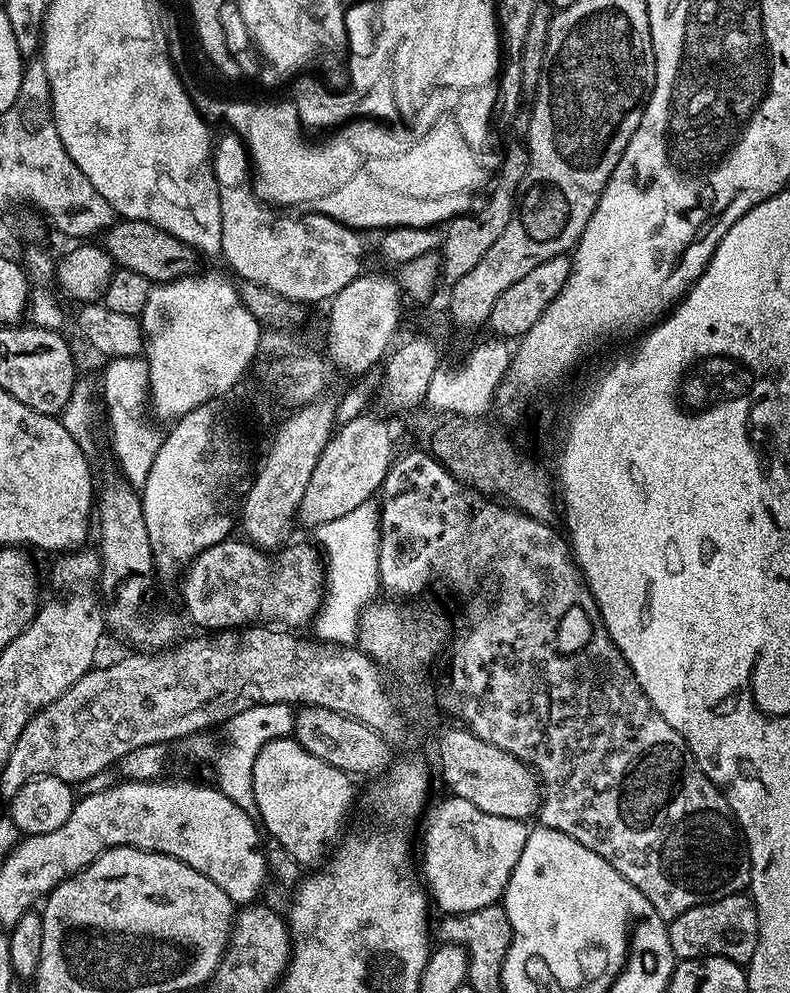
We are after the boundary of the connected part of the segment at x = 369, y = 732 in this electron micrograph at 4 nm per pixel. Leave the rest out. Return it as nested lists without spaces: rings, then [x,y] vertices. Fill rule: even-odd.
[[[313,704],[301,707],[295,713],[294,739],[314,754],[314,758],[322,758],[322,762],[330,762],[330,766],[356,778],[374,775],[393,759],[388,749],[389,741],[379,732],[346,714],[338,714],[338,710],[326,710]]]

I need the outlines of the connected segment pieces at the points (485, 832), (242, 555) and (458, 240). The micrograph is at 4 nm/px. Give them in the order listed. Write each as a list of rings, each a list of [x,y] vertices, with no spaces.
[[[451,794],[445,797],[423,813],[422,880],[431,903],[435,907],[437,904],[441,913],[463,914],[482,910],[503,897],[510,874],[514,874],[514,866],[518,866],[518,858],[522,858],[522,846],[526,846],[530,828],[523,820],[486,814],[486,810],[478,810],[474,802],[466,802],[466,798]]]
[[[229,538],[202,550],[202,554],[198,554],[183,569],[179,581],[180,596],[184,599],[189,618],[200,627],[197,629],[283,626],[296,630],[299,624],[311,625],[324,600],[324,562],[321,553],[311,543],[289,543],[279,549],[280,557],[277,560],[271,560],[268,557],[271,555],[265,554],[247,539],[236,539]]]
[[[523,143],[510,145],[500,169],[496,172],[496,177],[493,180],[491,177],[492,189],[488,192],[488,201],[465,215],[455,216],[447,221],[442,232],[442,276],[449,285],[458,282],[462,274],[474,270],[474,266],[482,259],[482,254],[486,254],[486,250],[490,250],[490,246],[498,242],[502,230],[506,230],[506,222],[512,220],[512,209],[516,207],[516,191],[526,174],[527,165],[527,147]]]

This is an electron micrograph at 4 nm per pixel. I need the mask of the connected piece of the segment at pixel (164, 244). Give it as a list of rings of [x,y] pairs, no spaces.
[[[117,219],[108,227],[102,236],[102,247],[108,252],[113,263],[126,270],[134,270],[134,274],[142,274],[142,278],[156,284],[167,284],[170,280],[183,280],[197,271],[198,253],[186,242],[174,238],[174,234],[166,234],[158,226],[141,220]]]

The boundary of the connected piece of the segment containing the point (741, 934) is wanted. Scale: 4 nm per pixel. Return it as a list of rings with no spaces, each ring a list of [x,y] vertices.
[[[748,894],[717,896],[707,902],[693,903],[691,906],[685,907],[684,911],[675,913],[667,921],[667,925],[670,950],[677,961],[697,960],[703,956],[724,956],[728,960],[747,962],[751,960],[754,950],[758,946],[758,914],[752,897]]]

